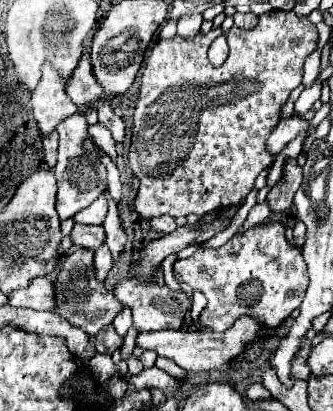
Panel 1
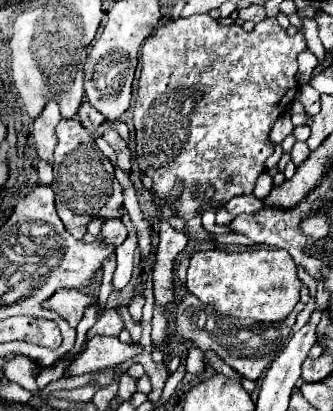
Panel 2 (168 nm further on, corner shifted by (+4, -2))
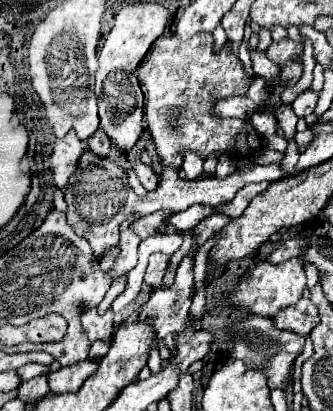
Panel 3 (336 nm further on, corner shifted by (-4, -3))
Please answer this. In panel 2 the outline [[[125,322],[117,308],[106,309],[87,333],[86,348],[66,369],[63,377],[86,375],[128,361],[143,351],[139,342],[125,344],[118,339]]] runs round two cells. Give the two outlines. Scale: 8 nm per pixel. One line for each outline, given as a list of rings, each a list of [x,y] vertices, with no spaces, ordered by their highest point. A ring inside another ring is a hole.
[[[117,308],[106,309],[104,315],[94,322],[92,328],[87,333],[87,339],[94,336],[119,337],[120,332],[125,329],[125,322],[117,311]]]
[[[94,336],[87,339],[86,348],[66,369],[63,377],[86,375],[92,371],[105,370],[123,361],[128,361],[143,351],[139,342],[125,344],[112,336]]]

